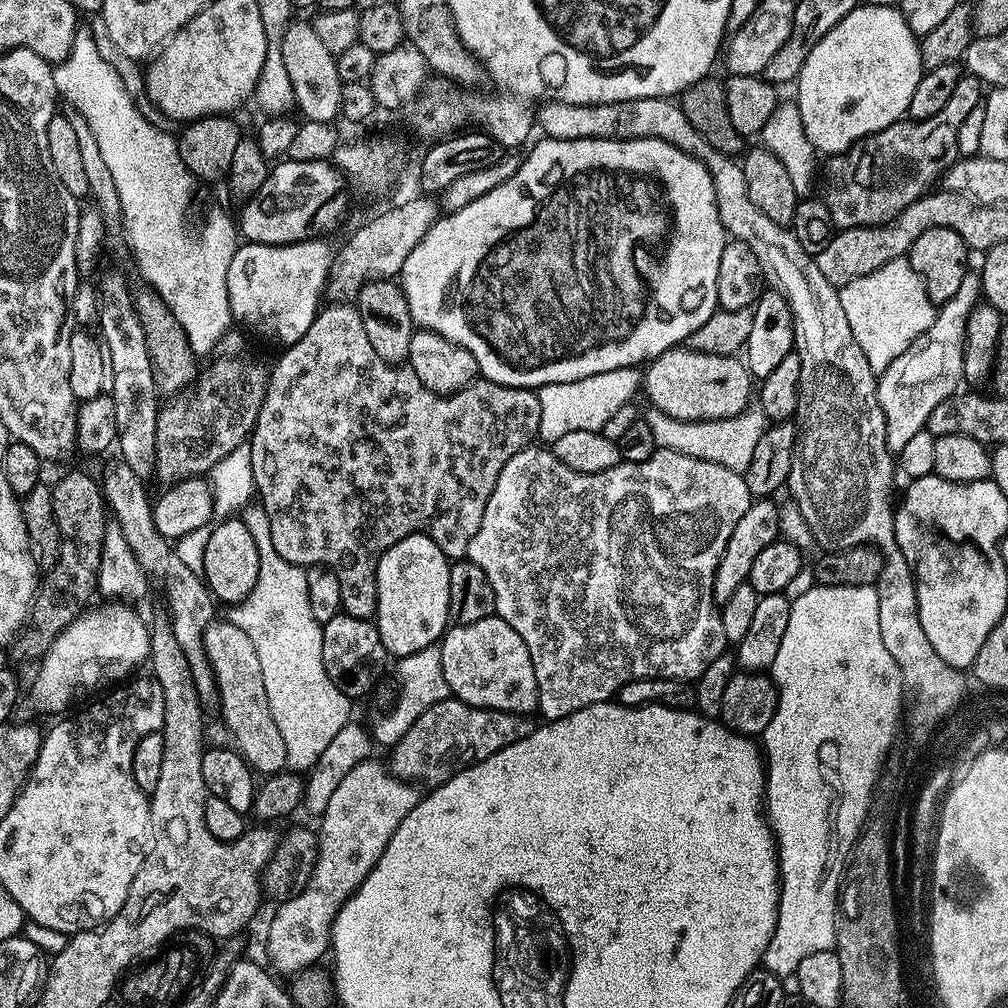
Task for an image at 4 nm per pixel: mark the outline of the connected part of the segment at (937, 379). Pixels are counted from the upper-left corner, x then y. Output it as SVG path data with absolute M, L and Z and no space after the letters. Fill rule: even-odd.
M969 270L962 278L954 298L939 305L930 330L926 330L884 372L876 382L876 397L884 411L884 434L888 439L888 450L899 454L902 446L914 438L914 434L925 431L930 414L946 398L957 395L963 372L964 334L967 318L982 296L980 272Z

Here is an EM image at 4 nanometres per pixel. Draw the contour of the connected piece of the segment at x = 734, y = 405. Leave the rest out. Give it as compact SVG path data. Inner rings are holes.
M677 346L656 357L647 368L642 376L642 392L648 395L648 404L653 409L671 419L724 421L743 413L749 407L748 399L754 396L753 377L743 359L736 356L715 356Z

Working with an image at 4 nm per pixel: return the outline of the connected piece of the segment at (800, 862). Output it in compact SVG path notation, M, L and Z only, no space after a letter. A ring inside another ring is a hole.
M816 584L811 586L800 597L793 599L790 610L790 620L787 623L786 634L782 637L778 647L777 657L770 669L770 679L776 686L778 699L774 718L762 733L762 756L766 761L766 779L763 781L762 804L766 809L766 821L774 837L775 847L778 849L778 903L776 906L776 928L764 950L762 964L767 971L781 978L791 977L796 971L798 962L806 958L806 954L830 952L836 947L836 938L832 935L832 907L836 904L837 896L841 891L842 877L836 873L836 867L844 864L862 827L869 819L868 803L872 800L872 786L876 782L876 775L880 772L880 763L892 748L896 735L892 733L893 720L897 718L896 703L902 693L902 678L900 668L890 658L890 650L886 650L886 642L882 642L882 634L878 630L878 594L875 587L863 584L862 586L830 586Z

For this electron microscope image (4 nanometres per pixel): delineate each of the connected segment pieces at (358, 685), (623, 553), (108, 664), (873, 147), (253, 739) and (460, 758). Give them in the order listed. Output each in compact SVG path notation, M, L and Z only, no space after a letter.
M347 614L339 615L323 621L322 662L326 674L338 686L338 690L349 699L358 700L371 688L374 680L372 671L386 660L386 653L382 638L372 620L354 618Z
M535 447L524 448L502 466L502 474L498 474L498 482L494 482L494 494L490 494L490 502L486 502L482 526L478 526L478 534L470 538L467 559L473 560L484 571L486 578L490 578L490 586L494 586L496 615L518 630L518 638L522 638L522 642L526 642L526 650L530 650L530 662L534 662L534 678L538 682L539 715L544 715L543 719L551 722L566 718L591 704L611 701L621 686L631 680L697 680L714 658L726 652L720 612L712 598L712 586L726 542L730 542L734 526L738 526L742 514L750 510L754 499L743 475L718 462L704 461L659 447L654 455L646 458L646 462L621 462L610 470L586 474L570 470L570 466L563 464L555 451L548 449L547 452L544 448Z
M126 608L92 611L77 616L76 620L55 639L41 657L38 666L40 670L32 684L32 696L40 709L54 714L53 716L67 713L70 706L86 697L104 682L110 680L120 682L127 679L132 674L130 673L132 670L148 660L152 638L147 623L142 624L141 620Z
M971 74L961 75L954 86L950 100L938 114L932 118L917 122L897 122L886 126L881 132L870 134L852 145L846 152L832 154L827 157L828 165L822 168L822 199L826 210L830 210L830 218L837 229L873 228L879 224L888 224L906 206L910 206L917 198L925 195L933 187L932 184L941 179L949 167L958 159L958 138L956 130L966 121L970 112L982 104L981 81Z
M216 618L204 629L203 643L205 654L212 664L214 686L220 691L220 712L232 735L231 743L235 751L257 773L275 774L285 771L286 742L282 742L282 734L278 734L278 726L274 723L274 714L270 714L270 702L266 698L266 686L262 686L262 666L258 666L254 642L250 642L250 638L246 638L246 634L238 630L231 619Z
M444 699L422 713L390 748L391 771L407 782L425 780L428 786L445 784L453 772L460 772L472 764L481 764L490 758L490 754L498 754L498 750L526 738L534 727L532 719L528 714L471 708L461 700Z

